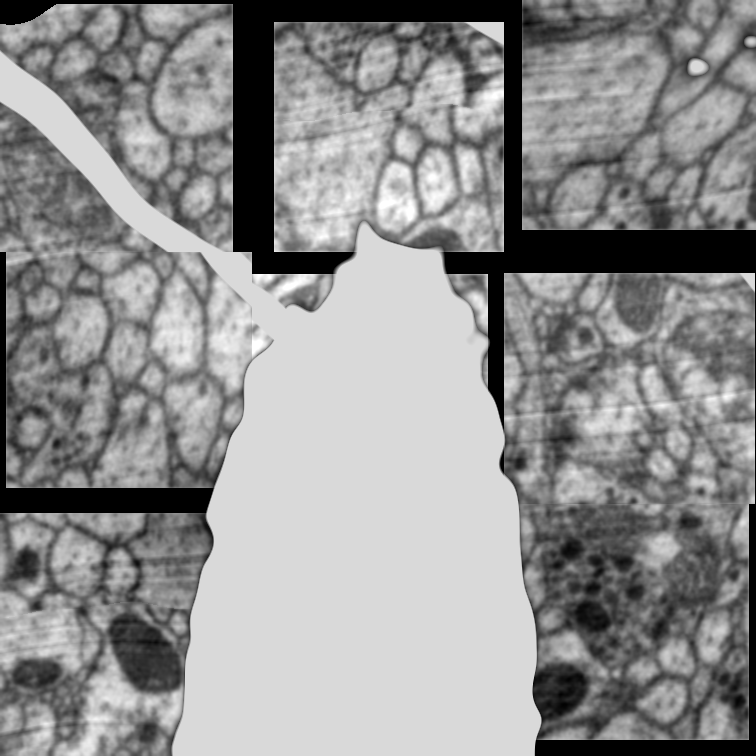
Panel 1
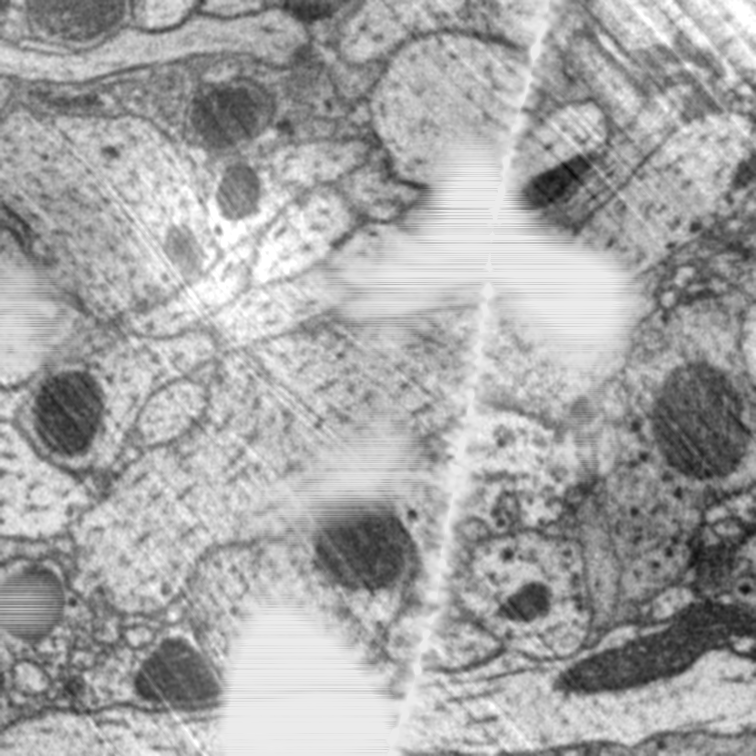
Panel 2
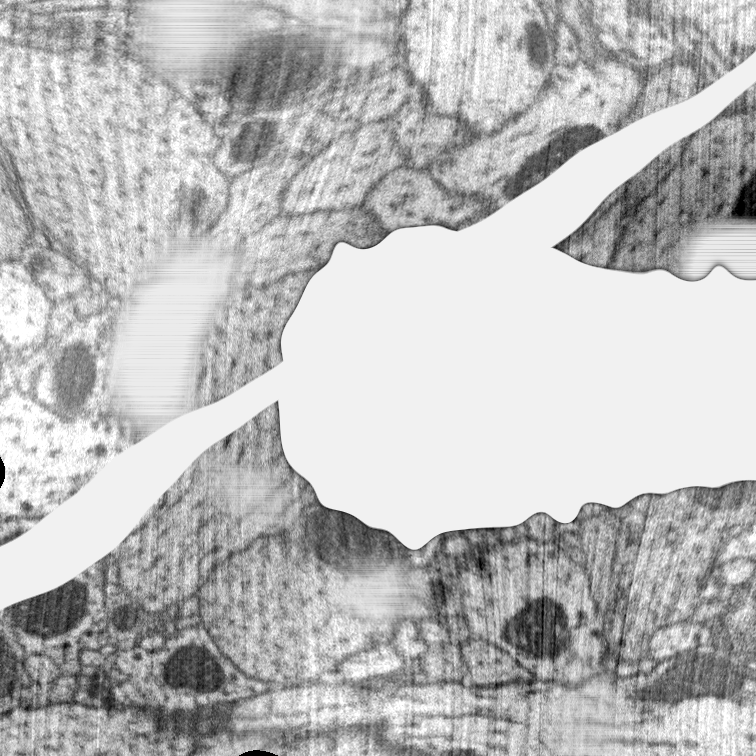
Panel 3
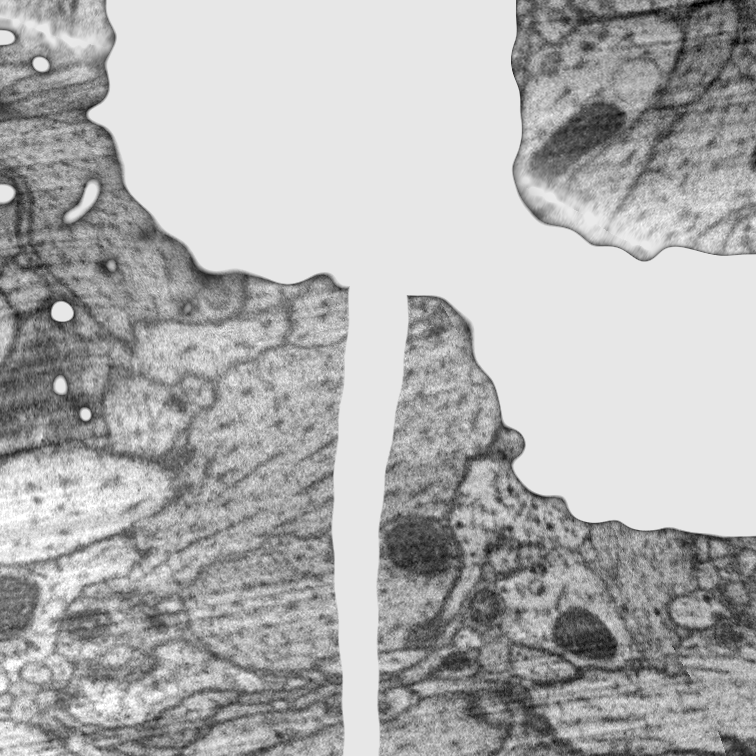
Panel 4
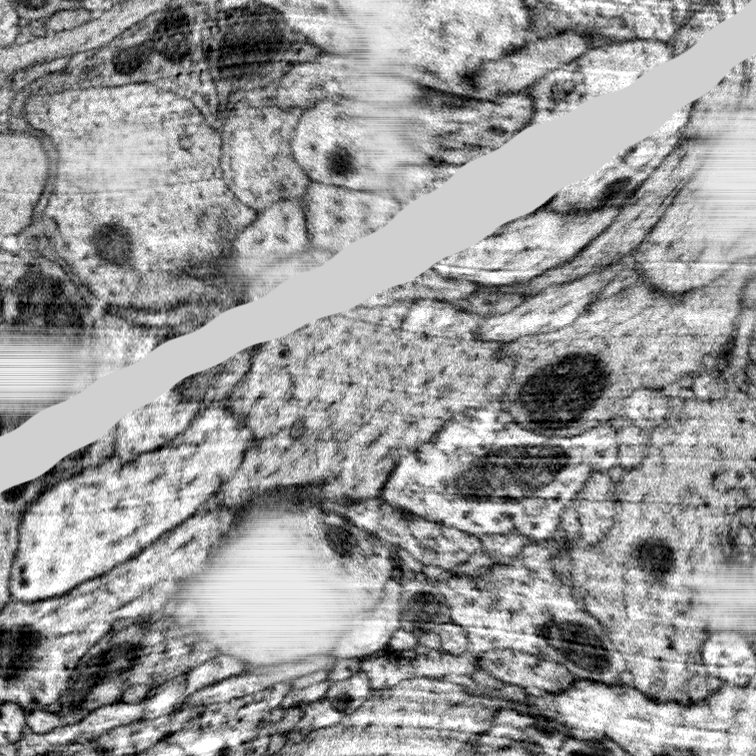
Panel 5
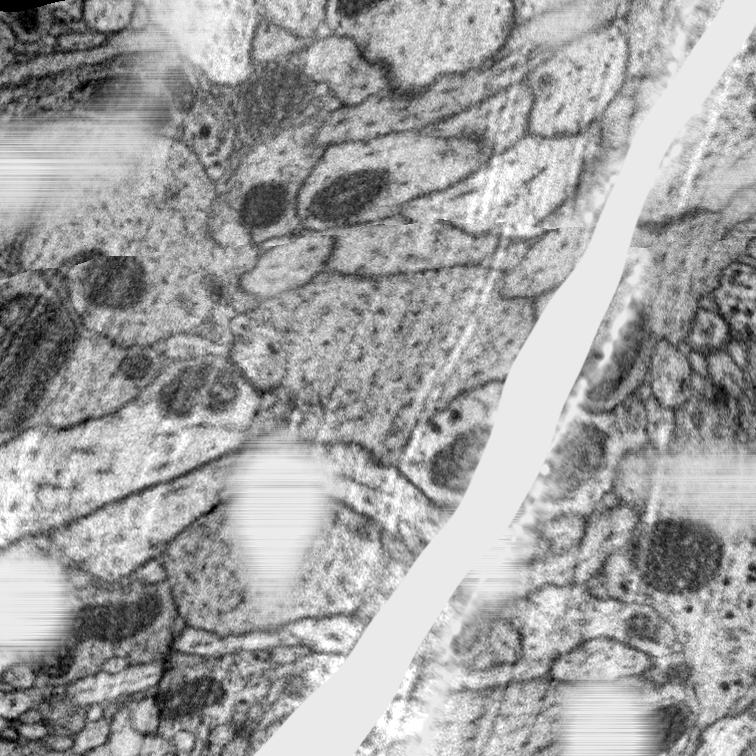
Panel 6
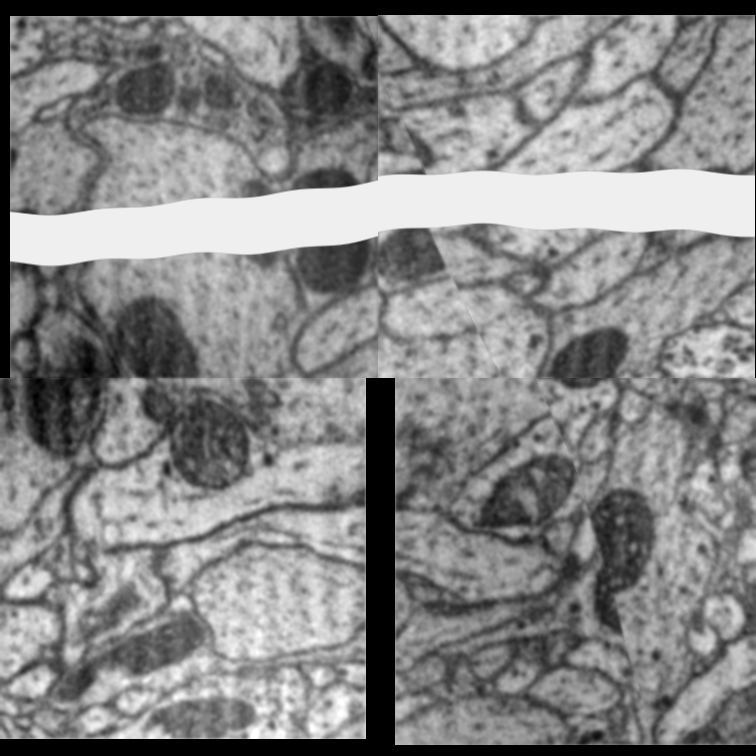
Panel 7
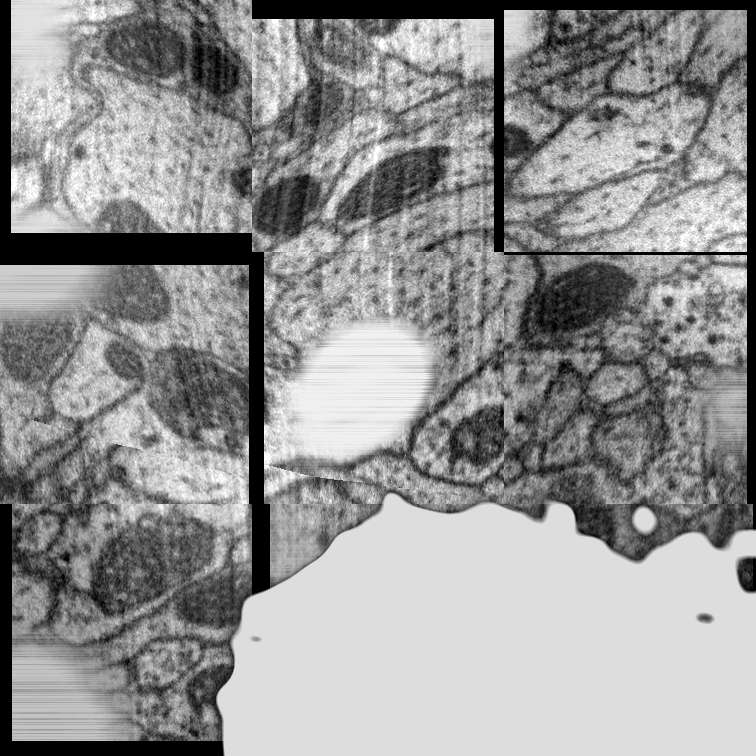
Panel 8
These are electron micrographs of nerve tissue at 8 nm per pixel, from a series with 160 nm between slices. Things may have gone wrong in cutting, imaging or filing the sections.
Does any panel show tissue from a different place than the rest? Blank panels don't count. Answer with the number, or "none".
1

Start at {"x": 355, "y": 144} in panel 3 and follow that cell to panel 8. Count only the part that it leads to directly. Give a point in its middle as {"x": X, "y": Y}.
{"x": 382, "y": 178}

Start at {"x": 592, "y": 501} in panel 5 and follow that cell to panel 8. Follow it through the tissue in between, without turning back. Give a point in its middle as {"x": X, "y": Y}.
{"x": 566, "y": 396}

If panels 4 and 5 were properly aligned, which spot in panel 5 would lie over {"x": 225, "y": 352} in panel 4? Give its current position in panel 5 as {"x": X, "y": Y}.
{"x": 229, "y": 278}

